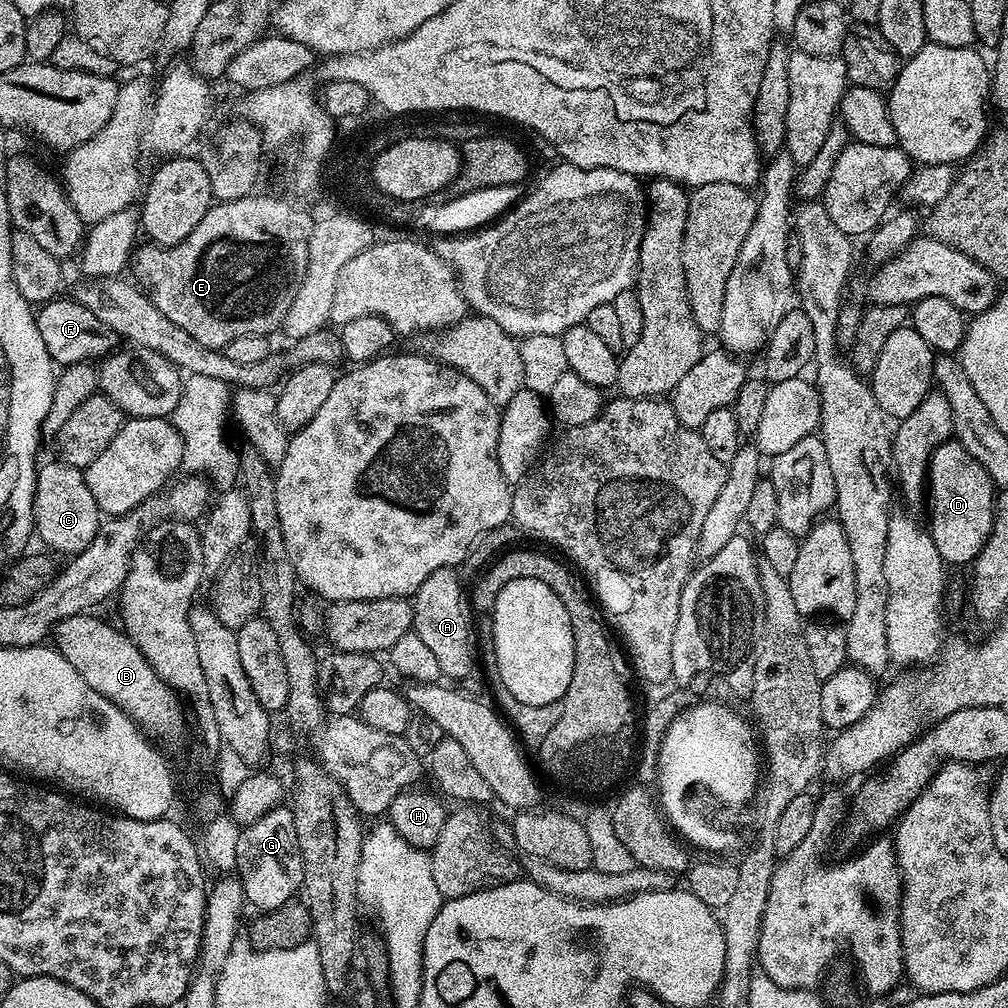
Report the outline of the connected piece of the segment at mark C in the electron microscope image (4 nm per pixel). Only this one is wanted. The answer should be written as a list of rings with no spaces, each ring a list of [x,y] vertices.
[[[59,462],[41,463],[36,473],[32,519],[38,540],[40,536],[46,547],[53,548],[48,550],[75,554],[94,542],[94,534],[102,523],[102,513],[94,502],[94,494],[90,494],[90,486],[86,486],[81,469]]]

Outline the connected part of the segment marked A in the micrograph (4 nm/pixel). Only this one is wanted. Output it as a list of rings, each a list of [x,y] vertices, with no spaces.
[[[455,567],[434,570],[422,582],[422,586],[418,586],[410,600],[414,631],[418,634],[418,638],[422,638],[422,642],[426,642],[426,647],[438,660],[441,677],[448,679],[449,676],[452,679],[449,681],[452,682],[460,682],[456,680],[470,675],[476,660],[478,664],[476,640],[472,637],[474,613],[466,595],[466,588],[460,585],[456,572]]]

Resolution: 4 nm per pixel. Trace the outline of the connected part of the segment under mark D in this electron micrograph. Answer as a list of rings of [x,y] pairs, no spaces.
[[[953,438],[932,451],[932,460],[928,464],[927,483],[930,485],[930,500],[932,496],[930,531],[934,546],[938,546],[938,554],[943,558],[945,565],[971,565],[990,534],[992,515],[996,512],[997,489],[992,483],[990,474],[986,474],[986,470],[982,470],[980,463],[970,458],[968,451]]]

